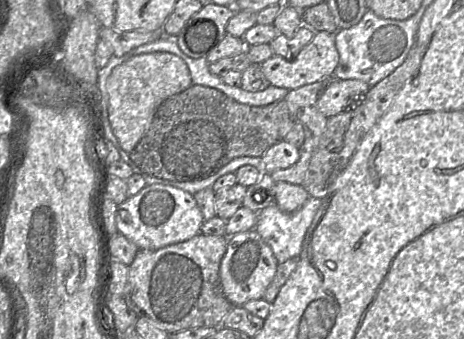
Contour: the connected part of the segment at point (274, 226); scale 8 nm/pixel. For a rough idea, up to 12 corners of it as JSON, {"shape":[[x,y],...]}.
{"shape":[[322,199],[293,213],[275,202],[257,213],[254,229],[278,263],[300,256]]}

